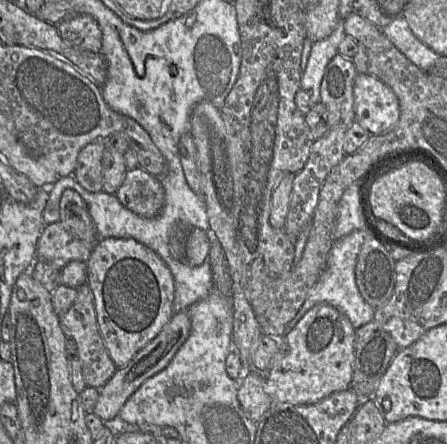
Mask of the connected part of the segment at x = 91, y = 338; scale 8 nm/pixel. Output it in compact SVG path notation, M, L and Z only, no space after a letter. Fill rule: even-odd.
M87 283L82 284L77 290L78 294L74 303L60 316L60 325L66 337L73 339L77 345L86 385L101 389L116 373L118 368L111 359L99 330L93 292Z

